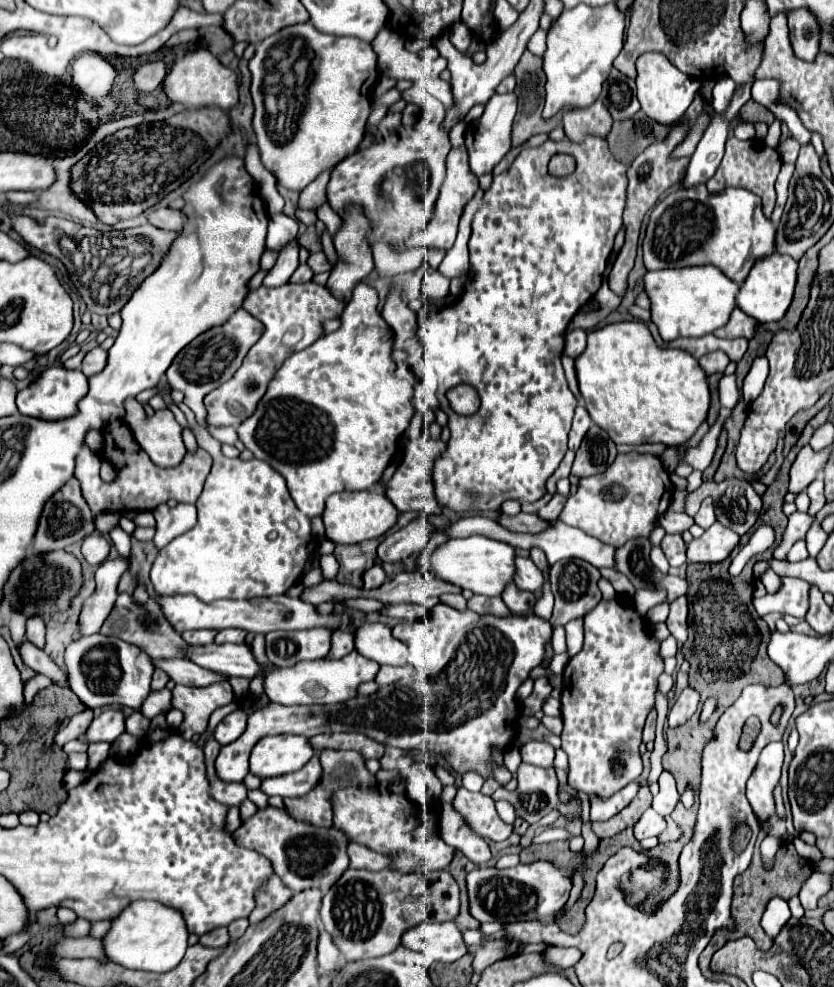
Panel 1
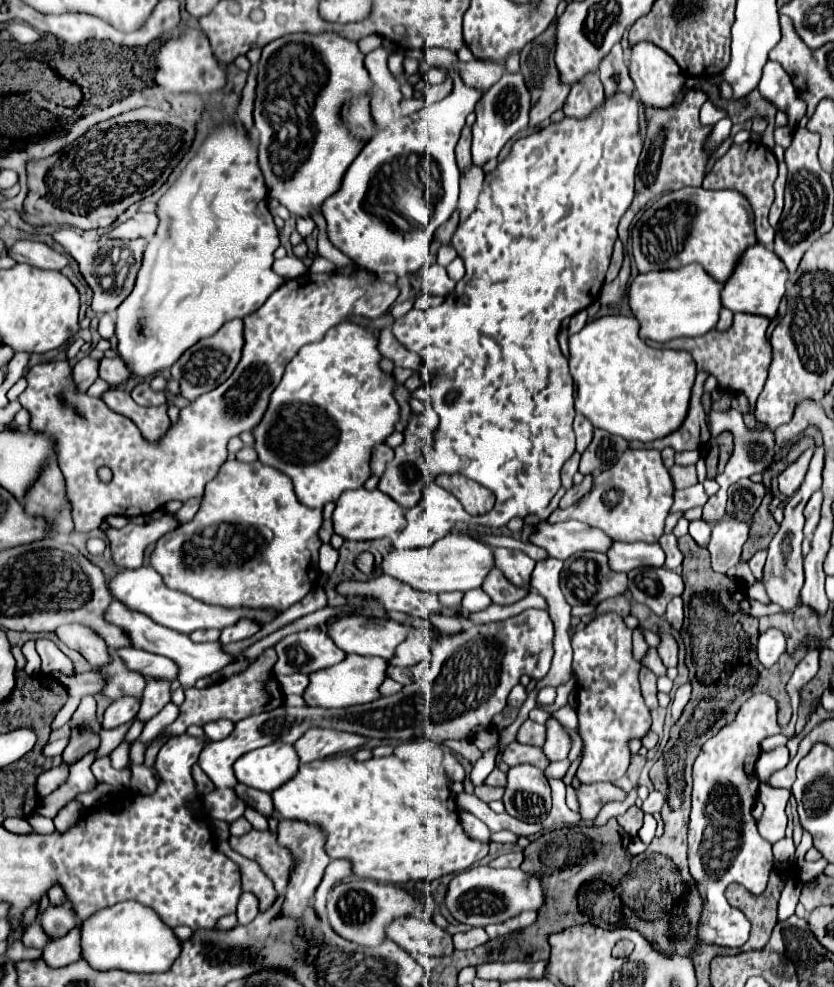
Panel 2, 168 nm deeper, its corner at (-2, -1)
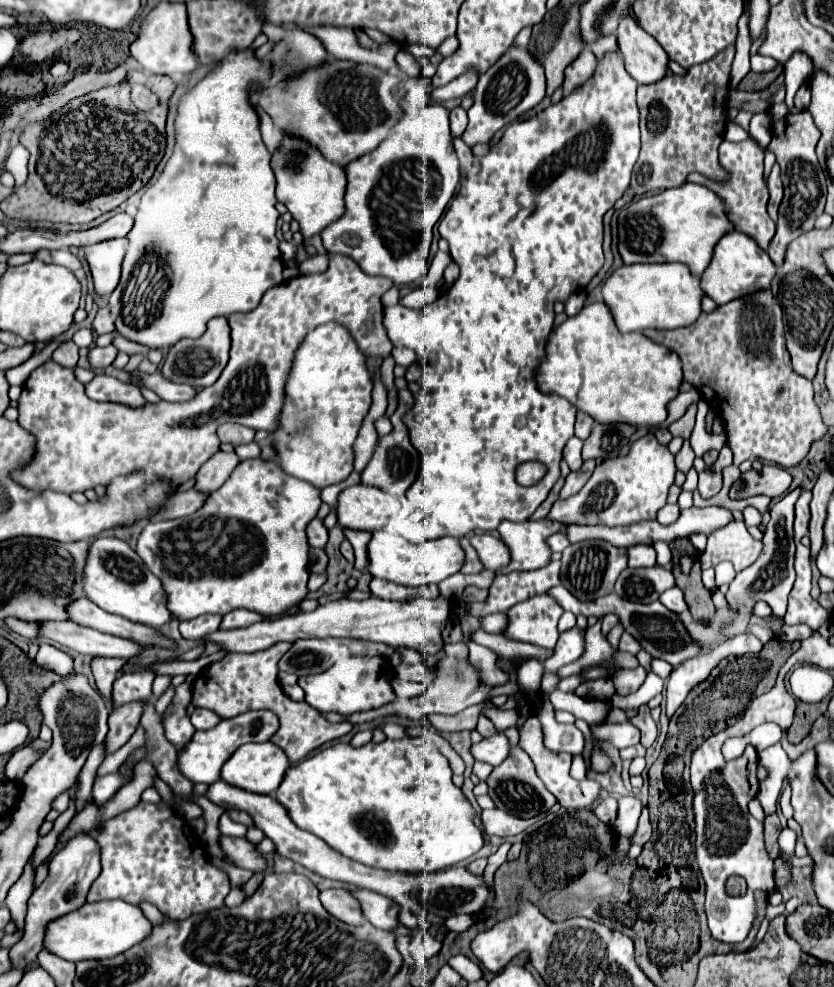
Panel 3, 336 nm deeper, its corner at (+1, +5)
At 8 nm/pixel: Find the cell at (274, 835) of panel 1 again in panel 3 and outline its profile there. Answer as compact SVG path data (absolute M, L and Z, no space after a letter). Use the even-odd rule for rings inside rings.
M220 836L220 848L222 848L224 856L240 868L248 868L252 872L264 872L268 868L264 856L258 854L254 850L254 846L244 838Z

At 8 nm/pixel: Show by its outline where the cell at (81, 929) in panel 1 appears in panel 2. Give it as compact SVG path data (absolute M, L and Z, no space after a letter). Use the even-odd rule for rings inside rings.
M33 922L30 926L24 929L21 941L27 947L37 949L45 948L45 944L49 944L53 938L49 934L45 934L45 930L41 930L39 922Z

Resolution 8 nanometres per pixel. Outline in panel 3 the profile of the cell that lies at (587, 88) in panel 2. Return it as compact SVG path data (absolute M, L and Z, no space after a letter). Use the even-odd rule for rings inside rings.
M584 48L580 56L566 68L566 78L564 78L564 96L570 94L576 86L584 84L596 70L596 56L592 56L590 48Z

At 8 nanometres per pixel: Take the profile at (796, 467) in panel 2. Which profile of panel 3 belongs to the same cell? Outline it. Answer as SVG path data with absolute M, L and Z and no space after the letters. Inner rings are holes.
M764 464L762 470L748 470L742 474L742 478L732 486L730 498L748 498L756 494L764 494L770 498L780 498L784 492L788 492L792 484L792 476L776 466L776 464Z

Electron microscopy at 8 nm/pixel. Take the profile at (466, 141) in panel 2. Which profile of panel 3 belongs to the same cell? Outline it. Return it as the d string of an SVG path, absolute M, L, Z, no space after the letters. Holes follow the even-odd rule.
M456 106L450 110L450 128L452 128L452 136L462 136L462 132L466 130L468 124L468 116L466 110L462 106Z

